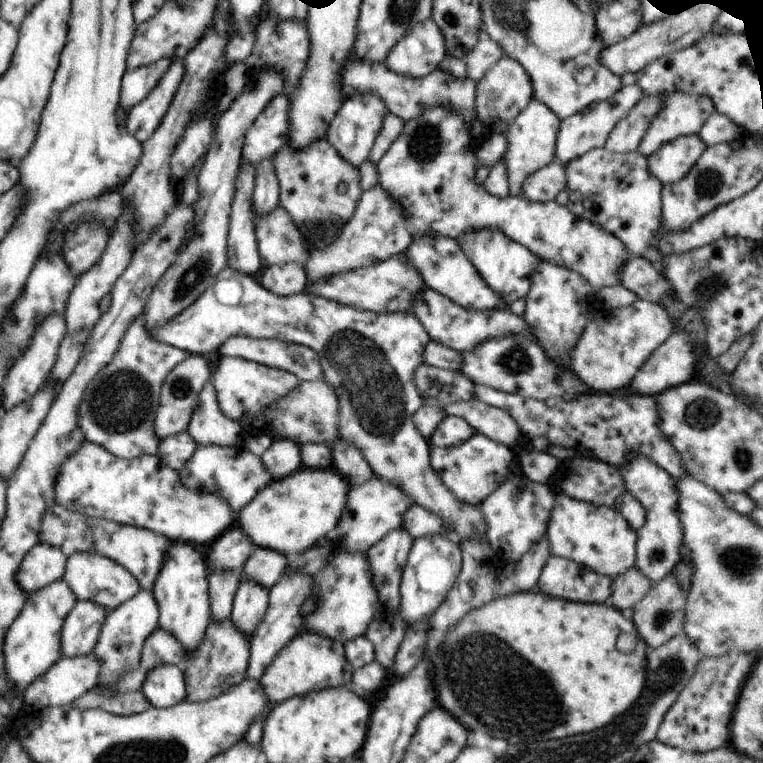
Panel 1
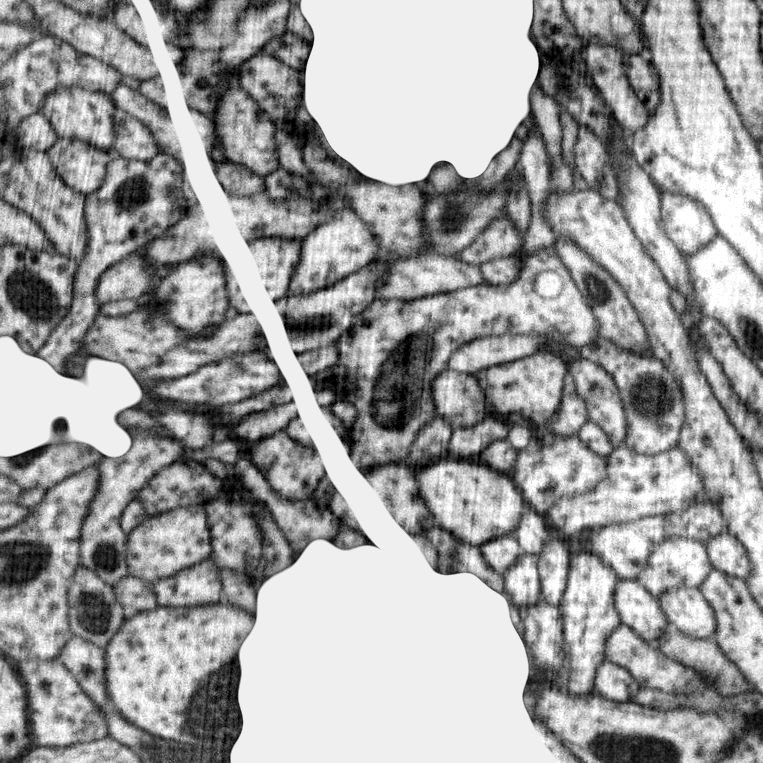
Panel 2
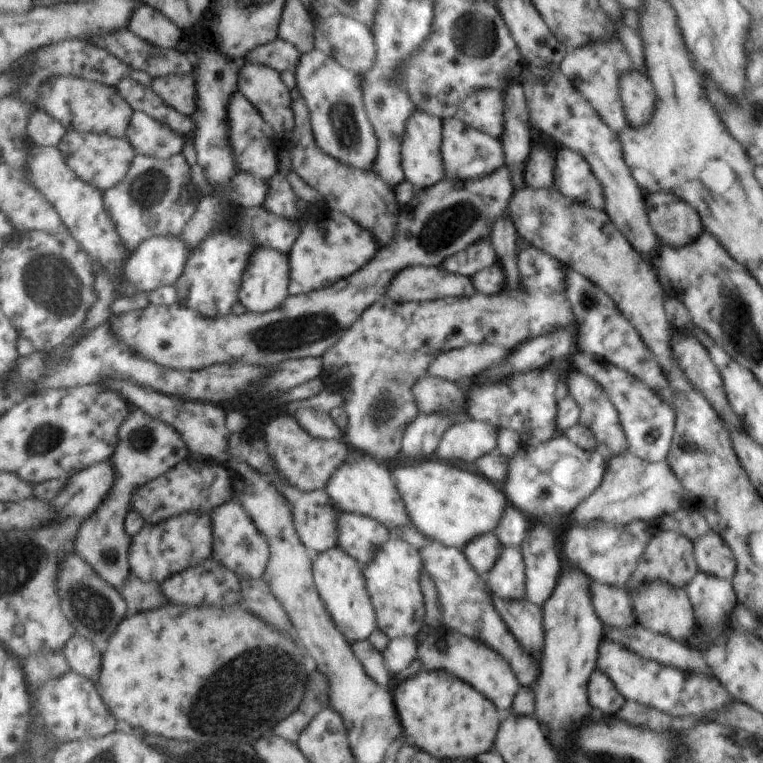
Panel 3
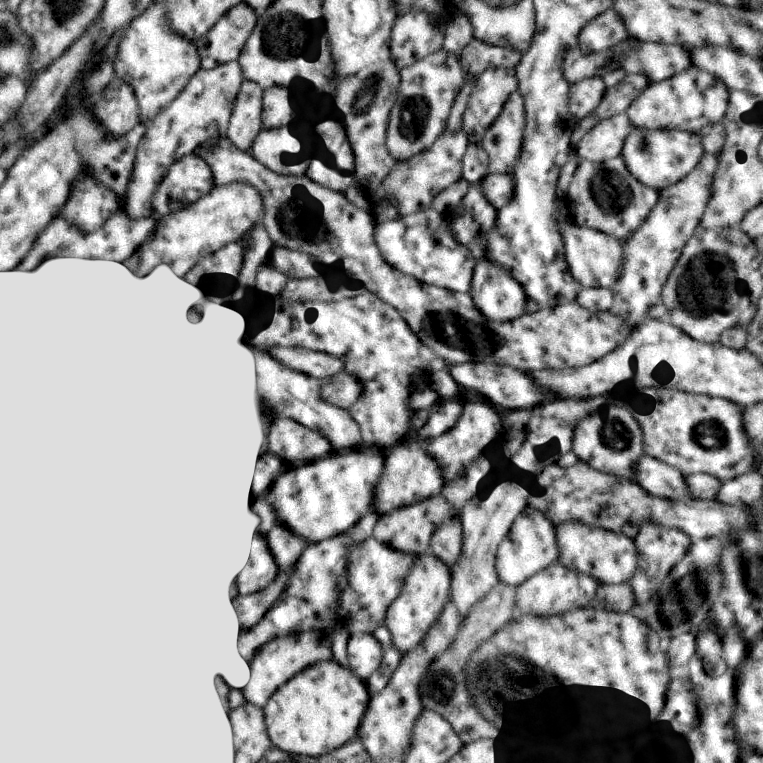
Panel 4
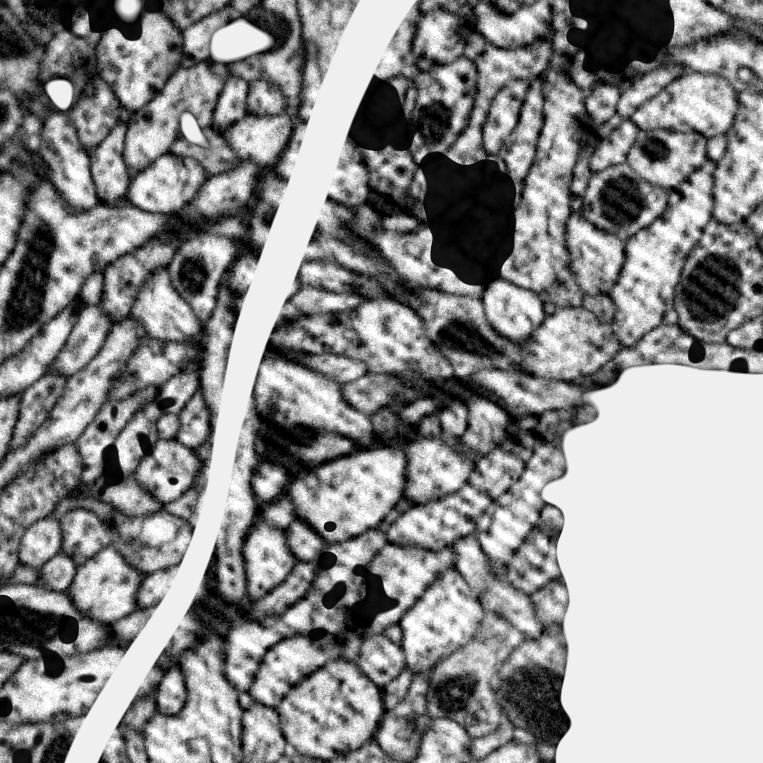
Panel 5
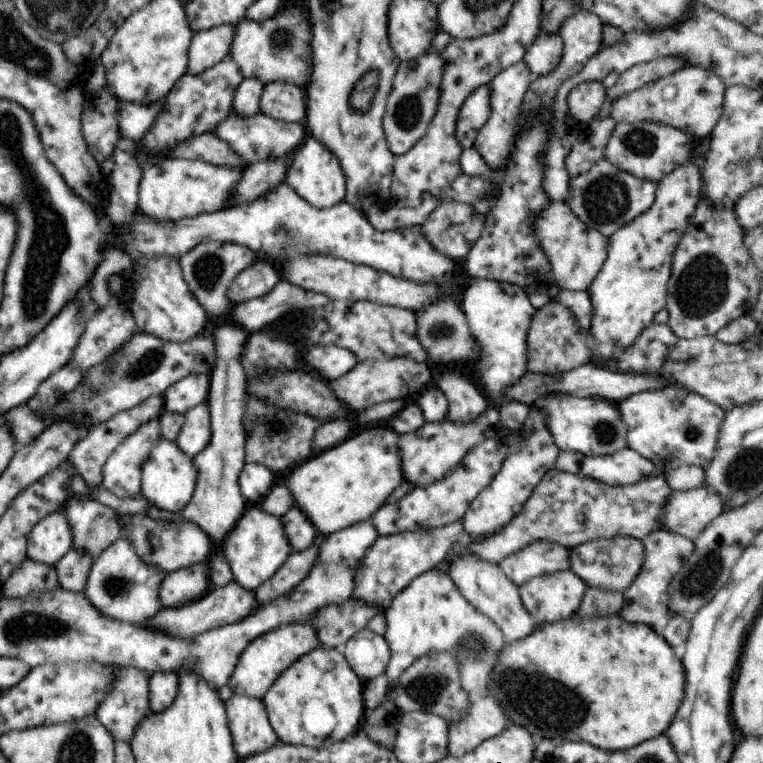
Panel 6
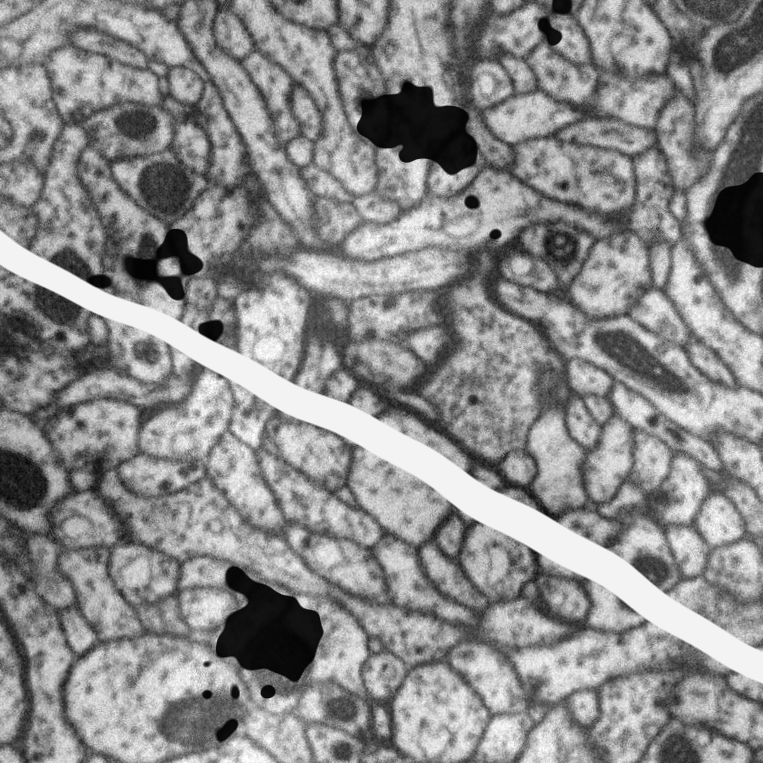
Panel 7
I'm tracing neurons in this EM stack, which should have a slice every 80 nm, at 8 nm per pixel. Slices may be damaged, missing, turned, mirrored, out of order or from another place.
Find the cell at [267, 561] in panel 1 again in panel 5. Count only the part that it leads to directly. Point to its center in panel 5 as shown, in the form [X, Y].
[306, 545]

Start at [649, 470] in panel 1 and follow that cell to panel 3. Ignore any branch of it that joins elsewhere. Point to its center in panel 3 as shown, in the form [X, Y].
[145, 449]

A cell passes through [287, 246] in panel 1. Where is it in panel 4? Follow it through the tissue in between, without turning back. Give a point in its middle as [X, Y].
[294, 265]

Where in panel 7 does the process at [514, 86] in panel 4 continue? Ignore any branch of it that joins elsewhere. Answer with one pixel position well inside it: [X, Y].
[303, 108]

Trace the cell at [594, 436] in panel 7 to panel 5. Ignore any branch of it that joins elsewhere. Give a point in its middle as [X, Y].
[194, 421]

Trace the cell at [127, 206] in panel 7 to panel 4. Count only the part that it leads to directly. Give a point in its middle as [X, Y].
[649, 257]

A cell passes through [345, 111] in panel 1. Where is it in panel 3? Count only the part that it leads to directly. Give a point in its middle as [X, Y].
[419, 148]

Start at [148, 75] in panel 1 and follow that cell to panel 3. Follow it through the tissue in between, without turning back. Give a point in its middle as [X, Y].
[635, 92]

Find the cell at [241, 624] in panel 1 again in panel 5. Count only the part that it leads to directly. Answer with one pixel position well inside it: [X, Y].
[267, 560]

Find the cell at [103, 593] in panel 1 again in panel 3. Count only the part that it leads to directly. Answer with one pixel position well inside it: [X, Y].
[668, 557]

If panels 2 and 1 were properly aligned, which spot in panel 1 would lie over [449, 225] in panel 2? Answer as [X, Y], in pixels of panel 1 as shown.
[329, 234]

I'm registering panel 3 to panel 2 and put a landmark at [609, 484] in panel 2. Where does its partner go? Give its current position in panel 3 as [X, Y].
[599, 489]

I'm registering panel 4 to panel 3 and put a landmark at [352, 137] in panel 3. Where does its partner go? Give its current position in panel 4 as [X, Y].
[410, 137]

